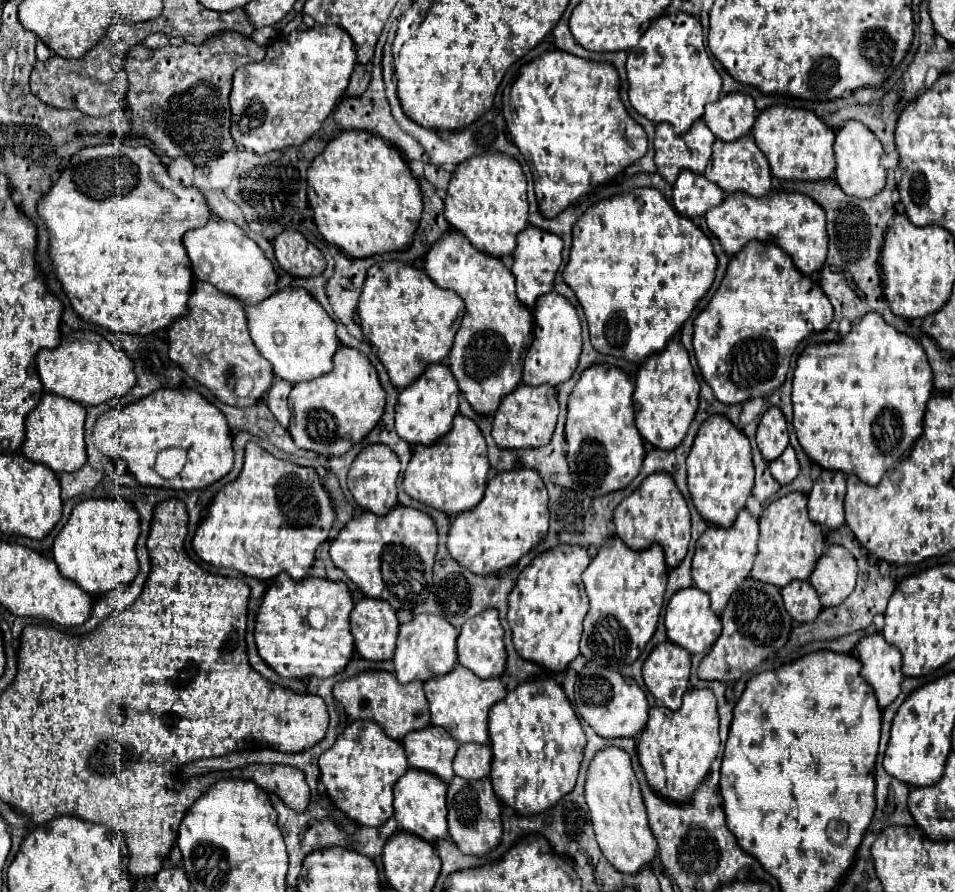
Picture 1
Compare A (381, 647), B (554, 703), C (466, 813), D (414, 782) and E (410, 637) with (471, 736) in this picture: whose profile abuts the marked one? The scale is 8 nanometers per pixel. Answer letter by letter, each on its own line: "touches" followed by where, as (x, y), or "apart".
A: apart
B: touches (488, 715)
C: apart
D: apart
E: touches (441, 675)

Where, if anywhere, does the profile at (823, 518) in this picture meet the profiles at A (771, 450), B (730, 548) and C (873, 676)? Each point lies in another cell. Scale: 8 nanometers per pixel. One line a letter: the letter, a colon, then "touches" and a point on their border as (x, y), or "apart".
A: apart
B: apart
C: apart

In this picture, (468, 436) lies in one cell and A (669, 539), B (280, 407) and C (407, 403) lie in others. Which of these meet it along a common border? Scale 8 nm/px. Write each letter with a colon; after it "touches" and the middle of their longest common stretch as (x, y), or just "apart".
A: apart
B: apart
C: touches (442, 436)

